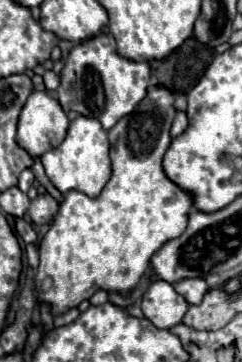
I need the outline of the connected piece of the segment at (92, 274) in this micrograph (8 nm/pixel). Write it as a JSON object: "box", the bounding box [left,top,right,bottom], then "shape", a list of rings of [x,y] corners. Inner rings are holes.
{"box":[35,87,193,317],"shape":[[[151,87],[147,97],[137,105],[137,109],[131,115],[123,117],[113,129],[109,129],[113,175],[99,197],[91,199],[79,191],[69,191],[65,195],[49,231],[45,233],[41,241],[41,247],[39,247],[41,261],[35,275],[37,299],[51,307],[53,317],[67,313],[73,307],[79,307],[79,303],[85,299],[91,299],[91,295],[97,293],[97,289],[103,289],[107,293],[115,291],[121,295],[131,293],[141,281],[141,277],[145,275],[153,253],[157,253],[157,249],[161,249],[165,241],[171,241],[173,237],[179,237],[185,231],[187,215],[193,205],[191,195],[179,189],[175,183],[171,183],[161,167],[163,155],[171,143],[169,127],[175,117],[173,99],[175,95],[171,91],[163,87]],[[177,193],[179,193],[179,199],[175,201],[173,197]],[[45,279],[51,279],[51,287],[39,295],[39,285]]]}

